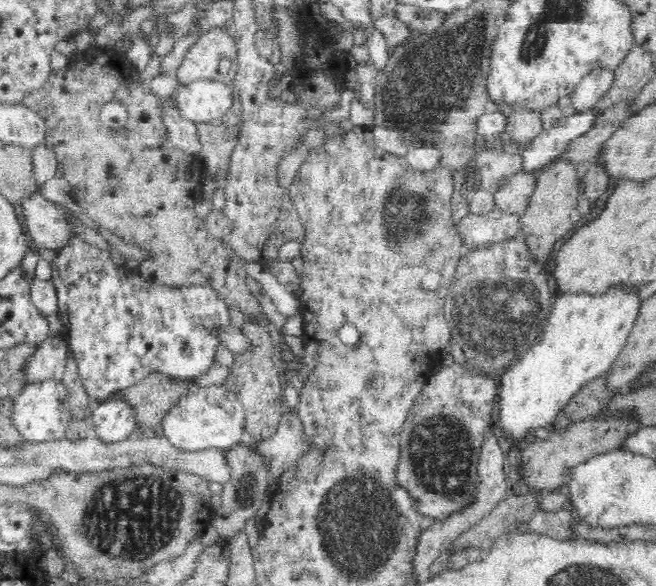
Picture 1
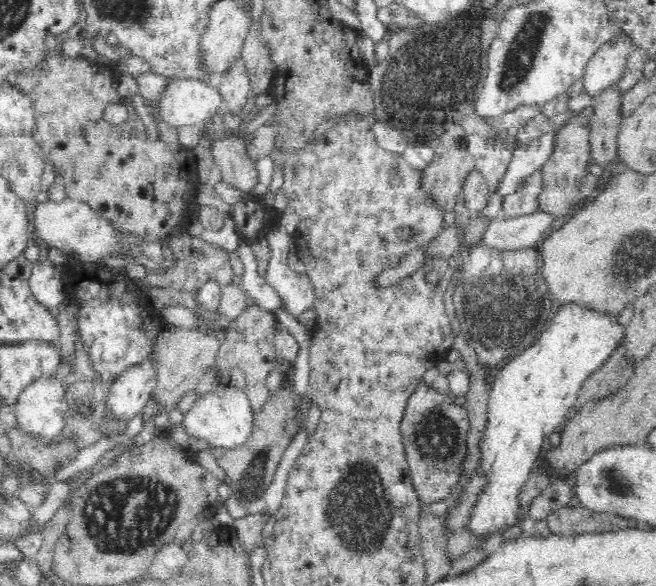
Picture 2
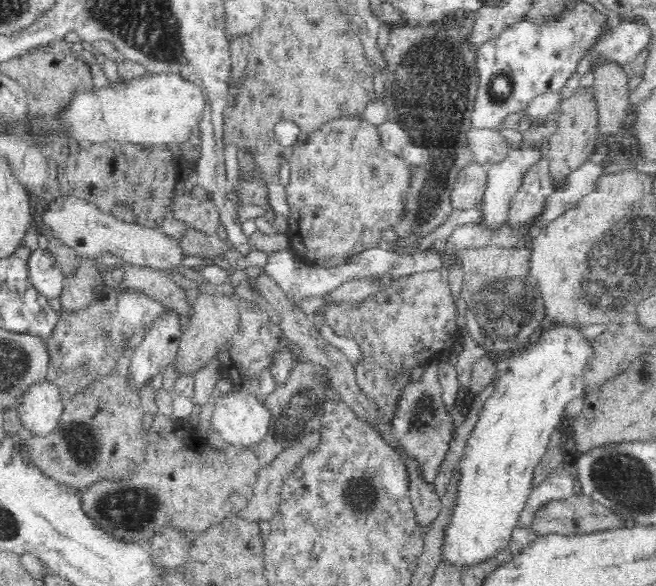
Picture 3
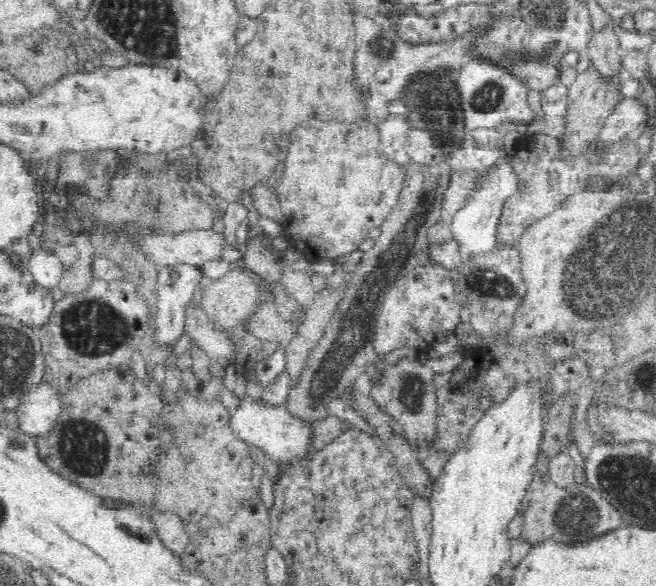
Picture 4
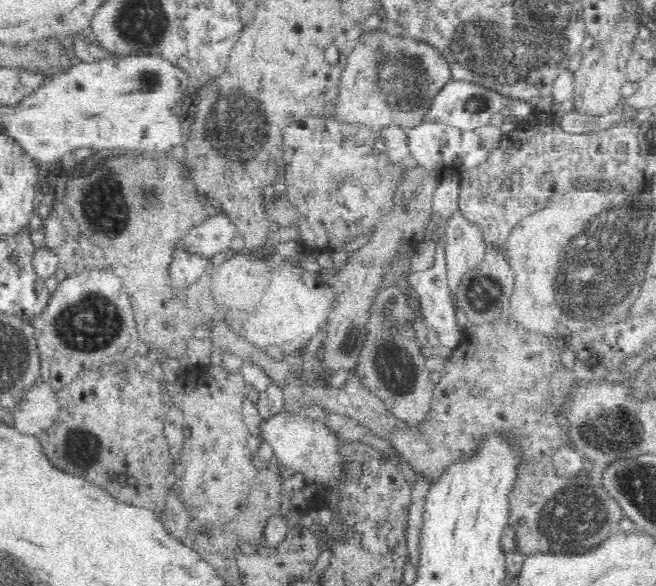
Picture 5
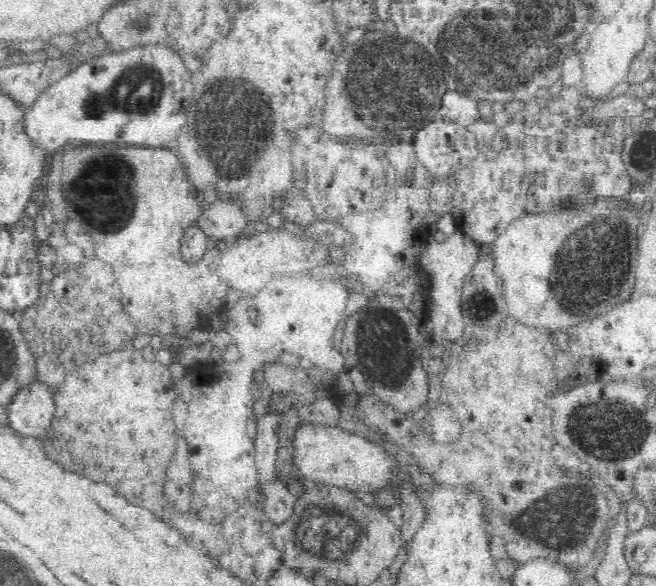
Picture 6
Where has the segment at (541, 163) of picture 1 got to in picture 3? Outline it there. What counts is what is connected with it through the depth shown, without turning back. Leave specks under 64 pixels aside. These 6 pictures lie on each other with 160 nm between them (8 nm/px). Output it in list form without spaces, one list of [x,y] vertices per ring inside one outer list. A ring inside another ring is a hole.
[[[544,148],[509,149],[507,157],[492,164],[487,172],[486,188],[480,201],[480,224],[496,232],[507,222],[510,200],[521,185],[525,172],[540,158]]]

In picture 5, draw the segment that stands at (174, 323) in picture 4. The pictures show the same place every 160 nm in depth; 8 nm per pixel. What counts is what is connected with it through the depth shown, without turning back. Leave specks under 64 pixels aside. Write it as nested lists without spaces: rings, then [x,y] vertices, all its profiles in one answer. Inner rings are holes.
[[[177,246],[172,256],[174,258],[172,264],[169,264],[169,272],[176,284],[196,284],[200,276],[210,271],[209,259],[196,253],[188,253],[180,246]]]

